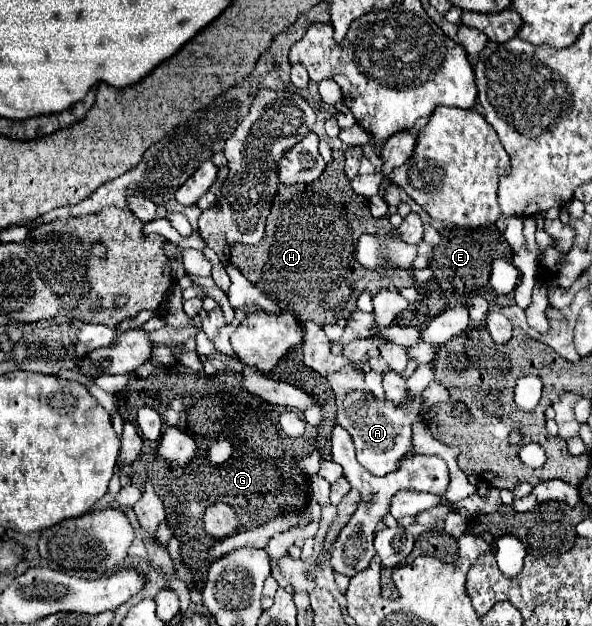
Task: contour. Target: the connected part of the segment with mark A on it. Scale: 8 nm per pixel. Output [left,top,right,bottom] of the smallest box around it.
[336,382,448,476]

